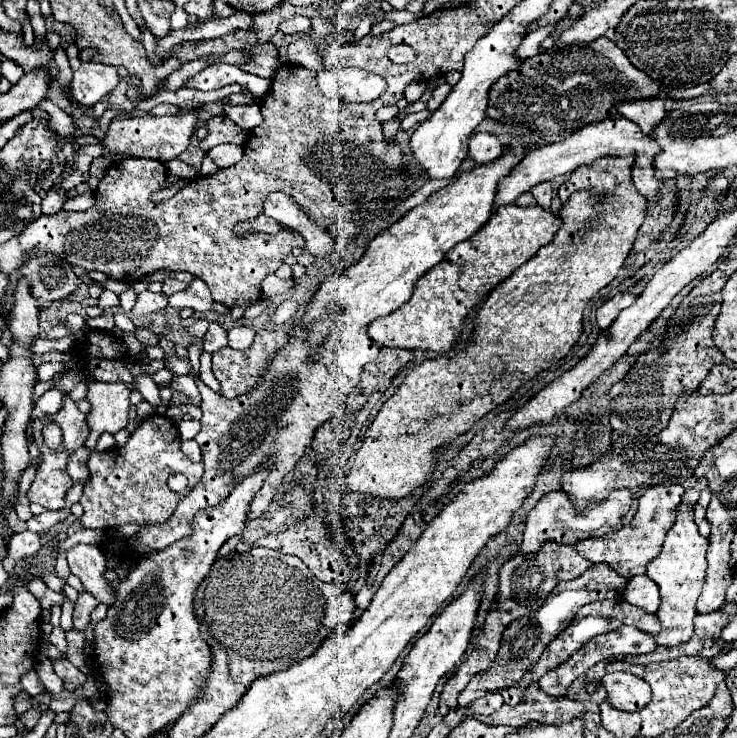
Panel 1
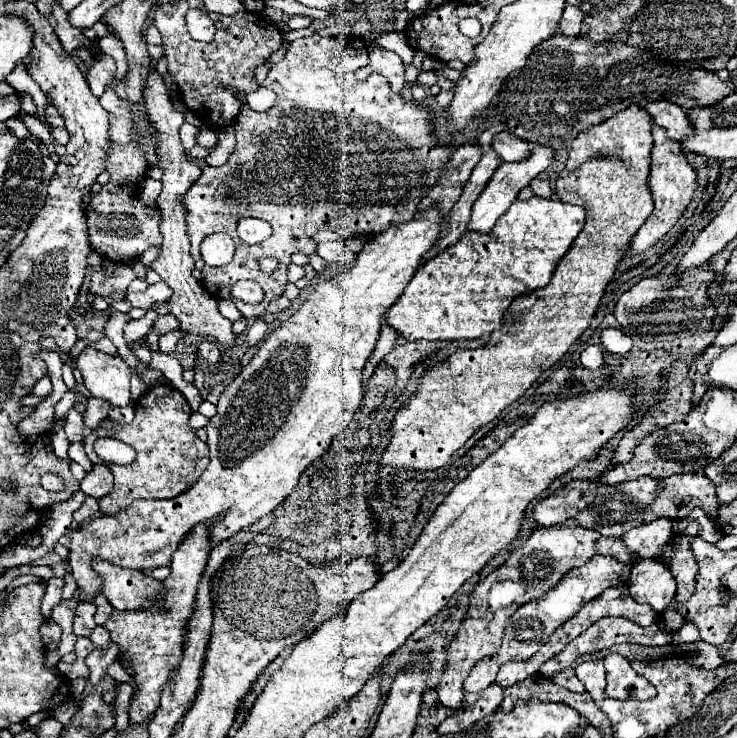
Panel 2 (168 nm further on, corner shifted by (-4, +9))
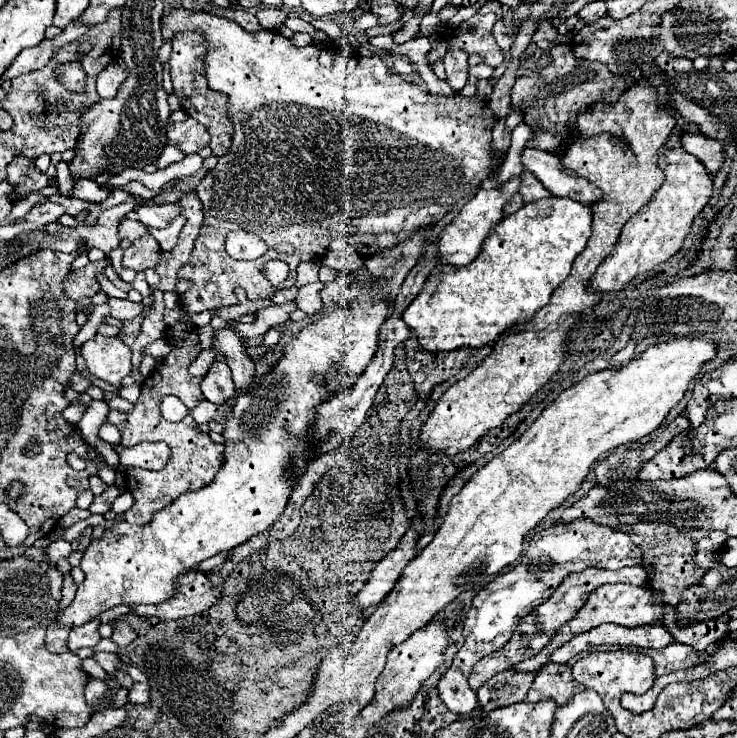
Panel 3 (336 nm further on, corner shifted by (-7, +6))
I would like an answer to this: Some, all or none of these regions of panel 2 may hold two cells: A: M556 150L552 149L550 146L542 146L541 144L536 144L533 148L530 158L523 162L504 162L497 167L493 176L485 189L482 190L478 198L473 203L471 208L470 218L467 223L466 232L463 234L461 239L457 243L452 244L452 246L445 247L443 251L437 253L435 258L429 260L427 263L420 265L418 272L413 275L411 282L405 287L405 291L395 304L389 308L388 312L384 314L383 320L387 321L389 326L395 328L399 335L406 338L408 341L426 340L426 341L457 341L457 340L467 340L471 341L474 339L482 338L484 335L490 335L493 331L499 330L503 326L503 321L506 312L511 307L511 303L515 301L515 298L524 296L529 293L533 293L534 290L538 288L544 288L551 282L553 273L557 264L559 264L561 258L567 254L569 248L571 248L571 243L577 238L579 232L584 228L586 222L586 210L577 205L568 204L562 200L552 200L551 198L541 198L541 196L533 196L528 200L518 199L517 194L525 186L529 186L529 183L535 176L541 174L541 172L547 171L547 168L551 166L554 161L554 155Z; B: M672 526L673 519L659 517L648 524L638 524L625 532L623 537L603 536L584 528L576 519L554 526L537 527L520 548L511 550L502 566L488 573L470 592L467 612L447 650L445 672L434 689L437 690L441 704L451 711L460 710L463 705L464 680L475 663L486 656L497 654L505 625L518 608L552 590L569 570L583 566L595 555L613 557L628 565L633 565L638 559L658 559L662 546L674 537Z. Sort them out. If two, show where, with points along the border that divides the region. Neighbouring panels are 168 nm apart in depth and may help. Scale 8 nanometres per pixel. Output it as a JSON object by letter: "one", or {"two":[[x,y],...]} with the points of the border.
{"A":{"two":[[517,199],[496,220],[493,227],[487,233],[479,233],[473,230],[466,231]]},"B":{"two":[[622,537],[622,542],[638,558]]}}

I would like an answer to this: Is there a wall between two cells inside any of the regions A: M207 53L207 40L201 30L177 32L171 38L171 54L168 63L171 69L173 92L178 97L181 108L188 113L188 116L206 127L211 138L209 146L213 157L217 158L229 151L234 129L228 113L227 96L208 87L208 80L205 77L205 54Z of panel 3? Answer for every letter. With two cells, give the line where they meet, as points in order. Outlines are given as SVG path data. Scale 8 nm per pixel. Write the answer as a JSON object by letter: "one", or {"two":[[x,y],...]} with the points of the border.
{"A":"one"}

